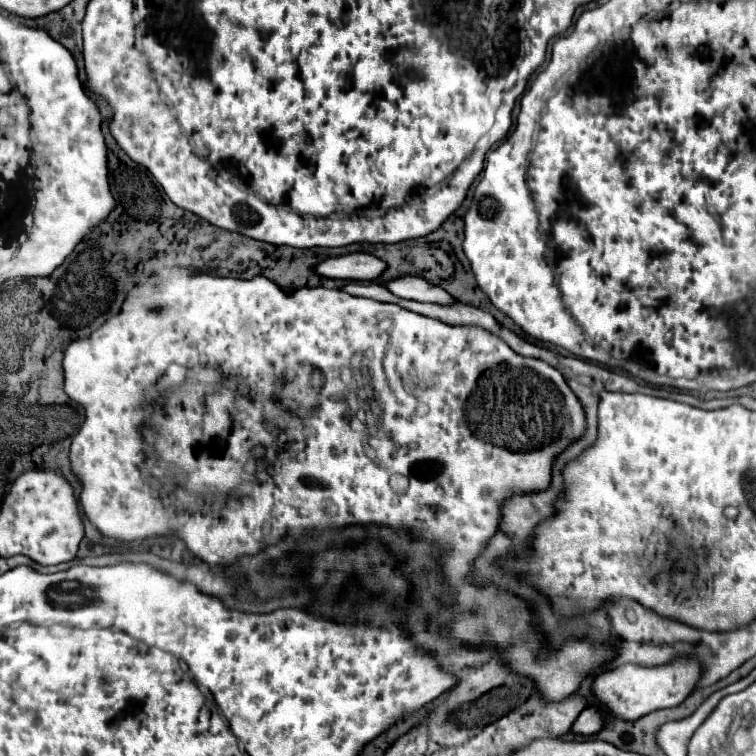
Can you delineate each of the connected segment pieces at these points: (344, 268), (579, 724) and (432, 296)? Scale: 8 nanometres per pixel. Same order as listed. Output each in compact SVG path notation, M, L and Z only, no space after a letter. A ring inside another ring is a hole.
M350 253L336 259L326 259L316 265L316 273L332 277L332 279L358 279L358 281L374 281L388 269L386 261L368 255L368 253Z
M588 707L584 709L578 719L576 719L576 725L572 725L572 731L574 733L582 733L582 735L592 735L592 733L598 733L602 729L602 715L596 707Z
M400 277L396 281L386 283L384 287L388 287L394 295L398 295L402 299L414 299L414 301L436 303L436 305L456 303L456 299L450 293L446 293L442 287L436 287L436 285L428 283L422 277Z

